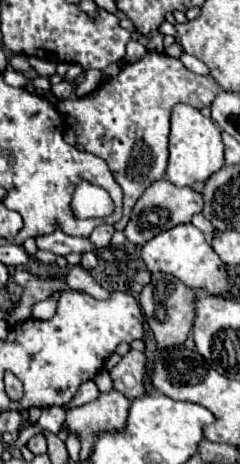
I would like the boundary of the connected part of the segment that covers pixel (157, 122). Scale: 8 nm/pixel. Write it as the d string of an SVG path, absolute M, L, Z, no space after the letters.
M148 52L138 62L124 64L122 70L118 72L118 76L104 80L94 92L86 94L82 98L62 102L62 112L68 112L76 120L76 126L74 126L76 150L90 152L90 154L102 158L108 164L114 180L124 190L124 214L114 224L116 230L124 230L124 226L126 226L126 222L130 218L130 210L136 204L136 200L142 196L142 192L152 182L164 178L164 174L166 174L166 166L168 166L168 132L170 132L170 110L172 110L172 106L188 104L188 106L194 106L194 108L200 110L204 106L210 106L218 92L220 92L220 86L216 84L216 80L210 74L208 76L194 74L178 58Z

